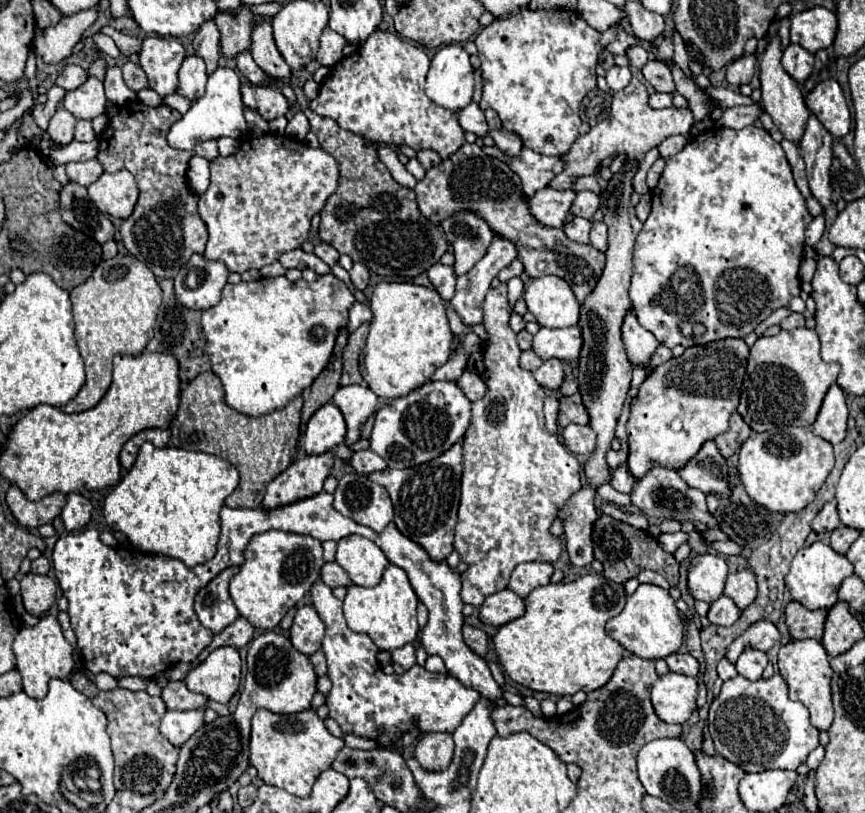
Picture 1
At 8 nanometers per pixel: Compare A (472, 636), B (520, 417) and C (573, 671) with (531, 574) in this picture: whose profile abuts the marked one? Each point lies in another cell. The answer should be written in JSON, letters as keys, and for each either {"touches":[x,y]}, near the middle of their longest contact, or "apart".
{"A":"apart","B":{"touches":[528,561]},"C":{"touches":[536,588]}}

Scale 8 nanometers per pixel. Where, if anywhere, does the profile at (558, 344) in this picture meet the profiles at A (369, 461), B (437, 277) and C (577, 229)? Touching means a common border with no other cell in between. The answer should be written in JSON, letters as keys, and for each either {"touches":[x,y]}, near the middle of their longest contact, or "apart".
{"A":"apart","B":"apart","C":"apart"}

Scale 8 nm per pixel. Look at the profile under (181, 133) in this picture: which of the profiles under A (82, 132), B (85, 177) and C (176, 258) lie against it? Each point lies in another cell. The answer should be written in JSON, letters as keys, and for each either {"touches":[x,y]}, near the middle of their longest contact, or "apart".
{"A":"apart","B":"apart","C":{"touches":[182,149]}}

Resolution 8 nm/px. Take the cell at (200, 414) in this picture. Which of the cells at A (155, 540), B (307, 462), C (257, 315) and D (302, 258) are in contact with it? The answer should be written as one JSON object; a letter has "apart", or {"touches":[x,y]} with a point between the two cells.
{"A":{"touches":[221,458]},"B":{"touches":[275,477]},"C":{"touches":[242,412]},"D":"apart"}

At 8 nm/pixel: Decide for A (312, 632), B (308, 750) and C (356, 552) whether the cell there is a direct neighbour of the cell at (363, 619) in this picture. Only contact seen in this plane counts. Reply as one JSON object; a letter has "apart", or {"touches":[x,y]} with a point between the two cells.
{"A":"apart","B":"apart","C":{"touches":[376,584]}}

